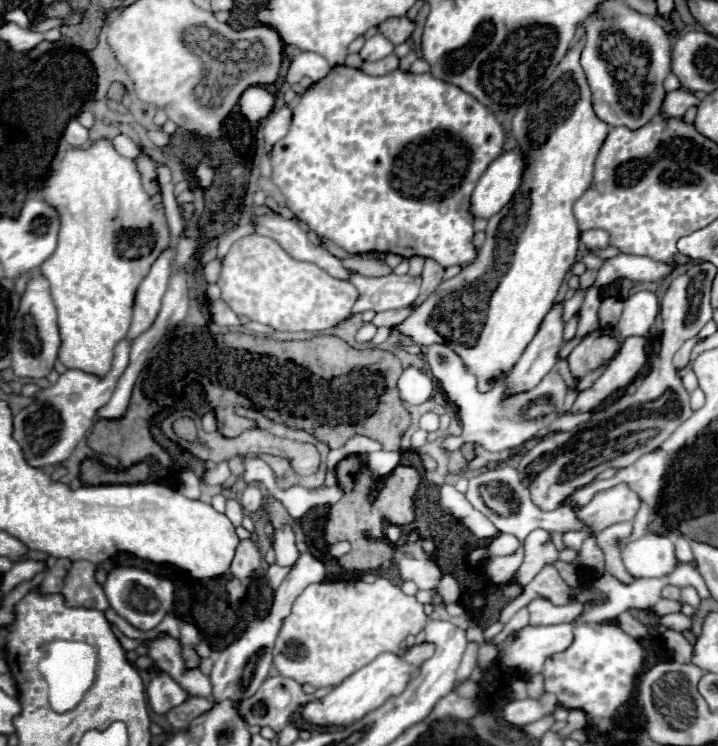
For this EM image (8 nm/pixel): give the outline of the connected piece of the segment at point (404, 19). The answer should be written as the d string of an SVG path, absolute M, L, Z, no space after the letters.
M400 16L400 18L388 18L386 22L382 22L378 28L374 26L374 28L370 28L368 32L366 32L366 36L372 36L372 34L382 34L382 36L386 36L394 46L398 46L398 44L402 44L402 42L406 42L408 38L410 38L410 34L414 32L414 28L416 28L416 22L414 20L410 20L408 16Z

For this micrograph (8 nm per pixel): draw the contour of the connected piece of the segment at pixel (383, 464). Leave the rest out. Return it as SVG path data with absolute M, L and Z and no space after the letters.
M372 452L370 460L368 460L368 468L378 472L380 476L390 476L394 472L396 466L402 464L402 452Z

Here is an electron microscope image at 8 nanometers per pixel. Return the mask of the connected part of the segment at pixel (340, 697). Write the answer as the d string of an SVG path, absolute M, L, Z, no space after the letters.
M420 644L420 646L410 648L404 656L382 654L368 666L364 666L358 672L354 672L352 676L348 676L342 684L332 688L324 698L316 698L316 700L304 704L300 716L314 726L348 726L348 724L360 720L362 716L366 716L368 712L372 712L374 708L382 706L388 696L402 692L402 688L406 688L406 680L410 680L410 676L414 676L414 664L420 664L422 660L426 660L426 656L430 656L430 652L434 652L434 648L430 648L430 644Z

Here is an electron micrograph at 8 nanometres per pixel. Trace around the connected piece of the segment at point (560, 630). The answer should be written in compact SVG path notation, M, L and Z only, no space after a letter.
M564 622L554 626L526 626L510 634L500 646L500 652L506 656L506 666L526 676L540 674L548 658L564 652L572 644L574 628L576 622Z

